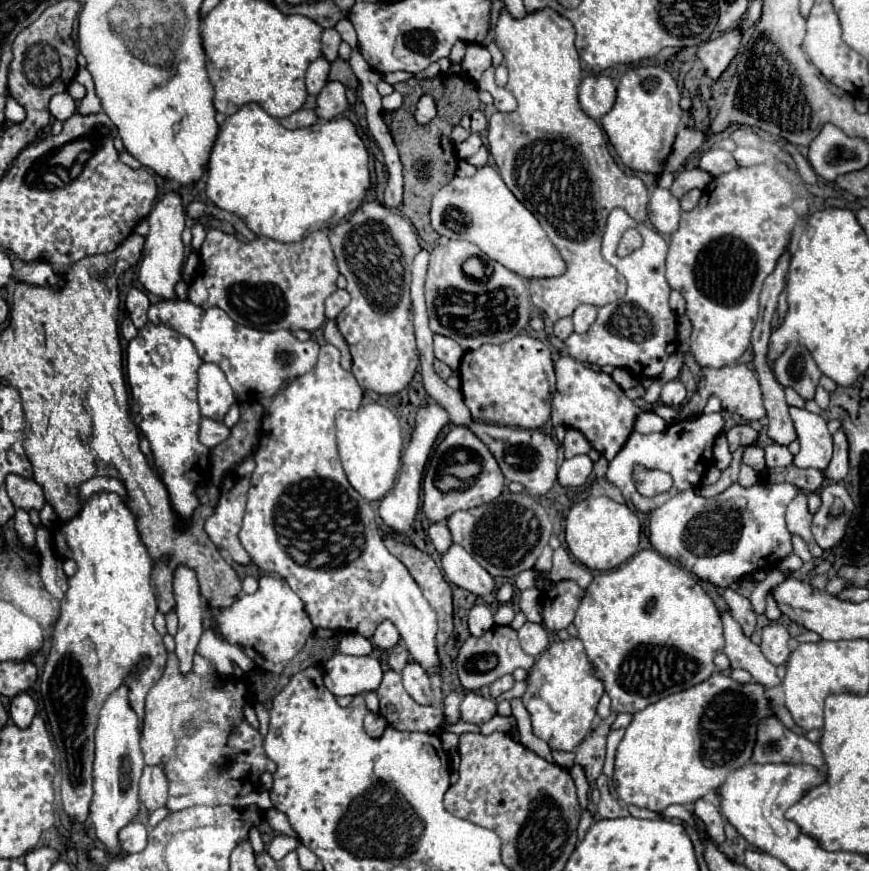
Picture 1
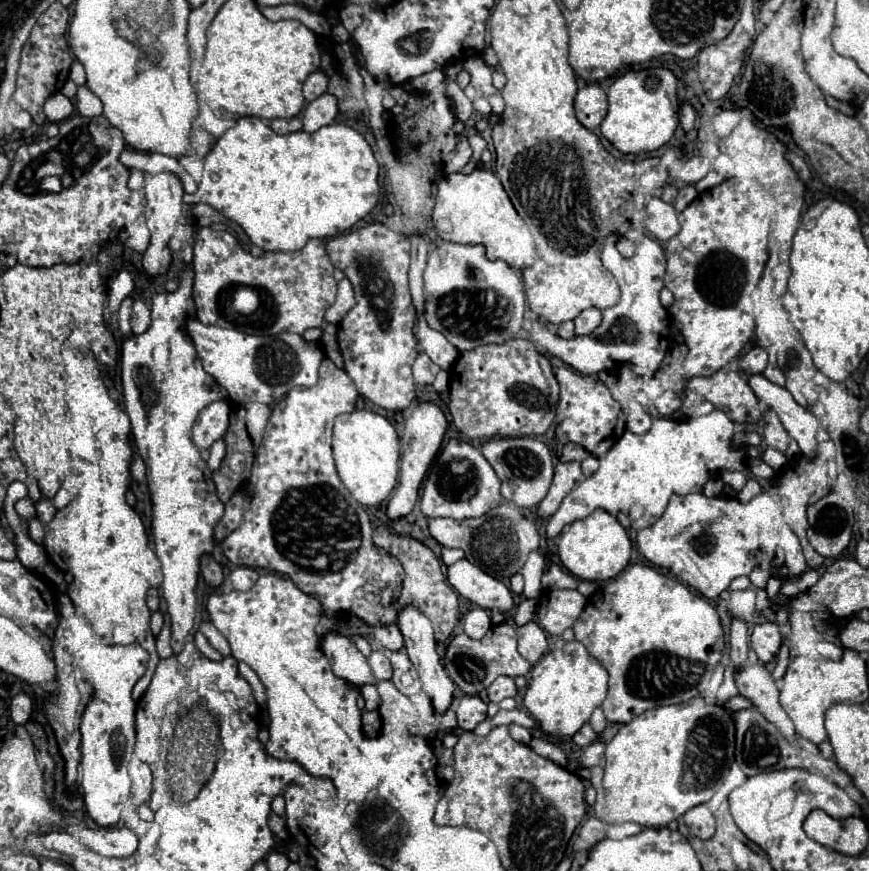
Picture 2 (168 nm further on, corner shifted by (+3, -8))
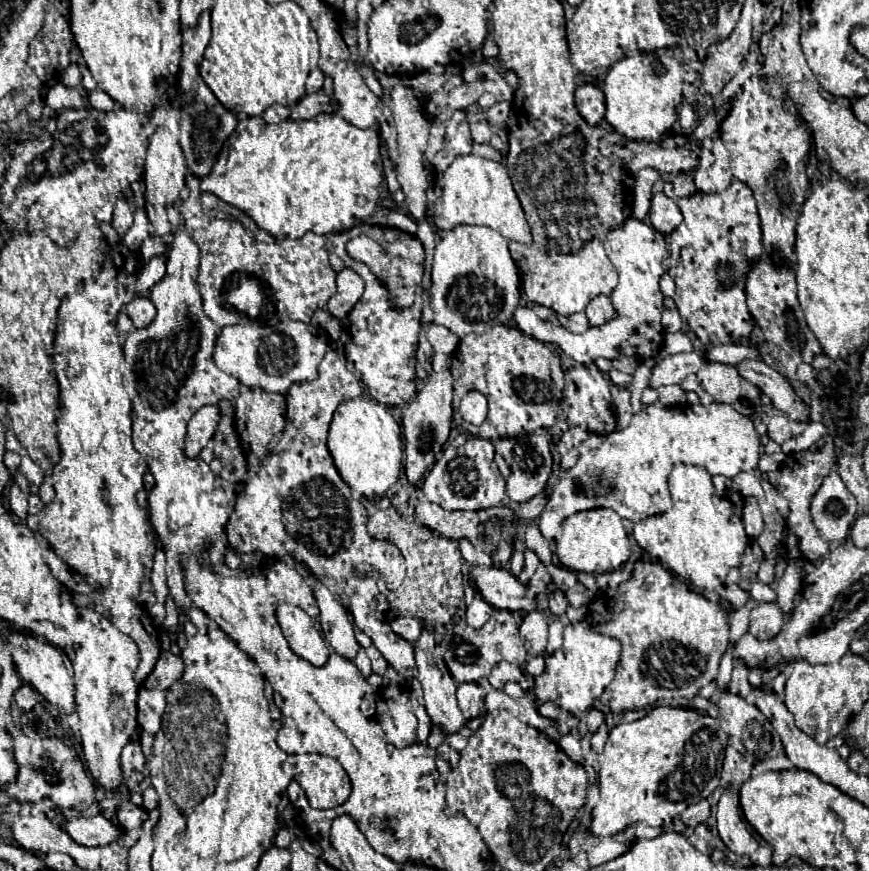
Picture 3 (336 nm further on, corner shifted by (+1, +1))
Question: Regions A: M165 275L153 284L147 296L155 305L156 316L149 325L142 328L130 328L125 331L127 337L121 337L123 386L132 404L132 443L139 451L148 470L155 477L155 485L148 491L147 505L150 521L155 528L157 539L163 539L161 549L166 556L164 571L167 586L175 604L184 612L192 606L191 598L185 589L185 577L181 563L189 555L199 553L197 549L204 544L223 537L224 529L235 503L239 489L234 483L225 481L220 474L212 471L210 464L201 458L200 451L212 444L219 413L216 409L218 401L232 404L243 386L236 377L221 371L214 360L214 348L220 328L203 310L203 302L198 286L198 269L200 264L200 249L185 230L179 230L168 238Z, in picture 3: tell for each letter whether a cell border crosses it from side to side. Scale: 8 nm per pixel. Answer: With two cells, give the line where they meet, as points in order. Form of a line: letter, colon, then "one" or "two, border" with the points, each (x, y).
A: two, border (215, 406), (202, 406), (186, 423), (182, 450), (192, 458), (199, 456)

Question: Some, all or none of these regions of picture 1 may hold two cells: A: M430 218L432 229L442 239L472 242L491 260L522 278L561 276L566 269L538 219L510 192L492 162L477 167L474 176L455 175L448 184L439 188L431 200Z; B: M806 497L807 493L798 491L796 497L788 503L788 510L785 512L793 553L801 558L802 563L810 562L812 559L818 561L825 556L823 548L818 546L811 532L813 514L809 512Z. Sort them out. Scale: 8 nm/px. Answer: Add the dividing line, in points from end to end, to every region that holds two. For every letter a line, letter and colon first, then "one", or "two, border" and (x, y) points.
A: one
B: two, border (791, 535), (796, 533), (802, 538), (813, 558)

